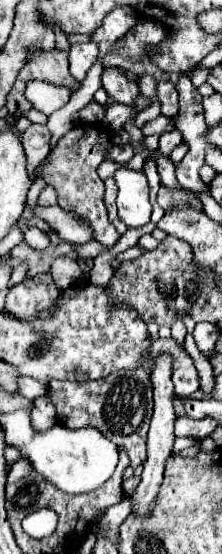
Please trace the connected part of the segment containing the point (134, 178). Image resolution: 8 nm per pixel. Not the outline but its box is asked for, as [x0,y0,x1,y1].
[113,164,153,228]

